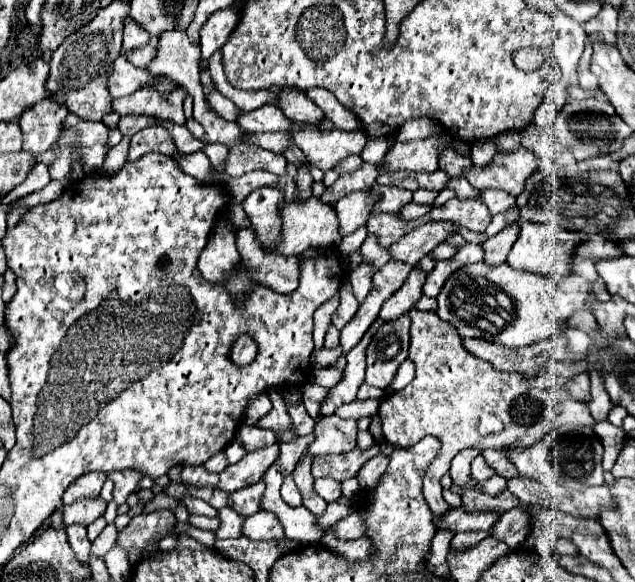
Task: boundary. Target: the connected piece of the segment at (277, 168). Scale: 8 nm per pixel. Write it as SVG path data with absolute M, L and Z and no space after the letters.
M235 145L229 149L229 157L227 157L227 165L225 165L225 173L223 175L215 175L217 181L227 181L229 177L239 177L243 173L261 169L261 171L271 171L277 175L285 175L285 157L255 145Z

